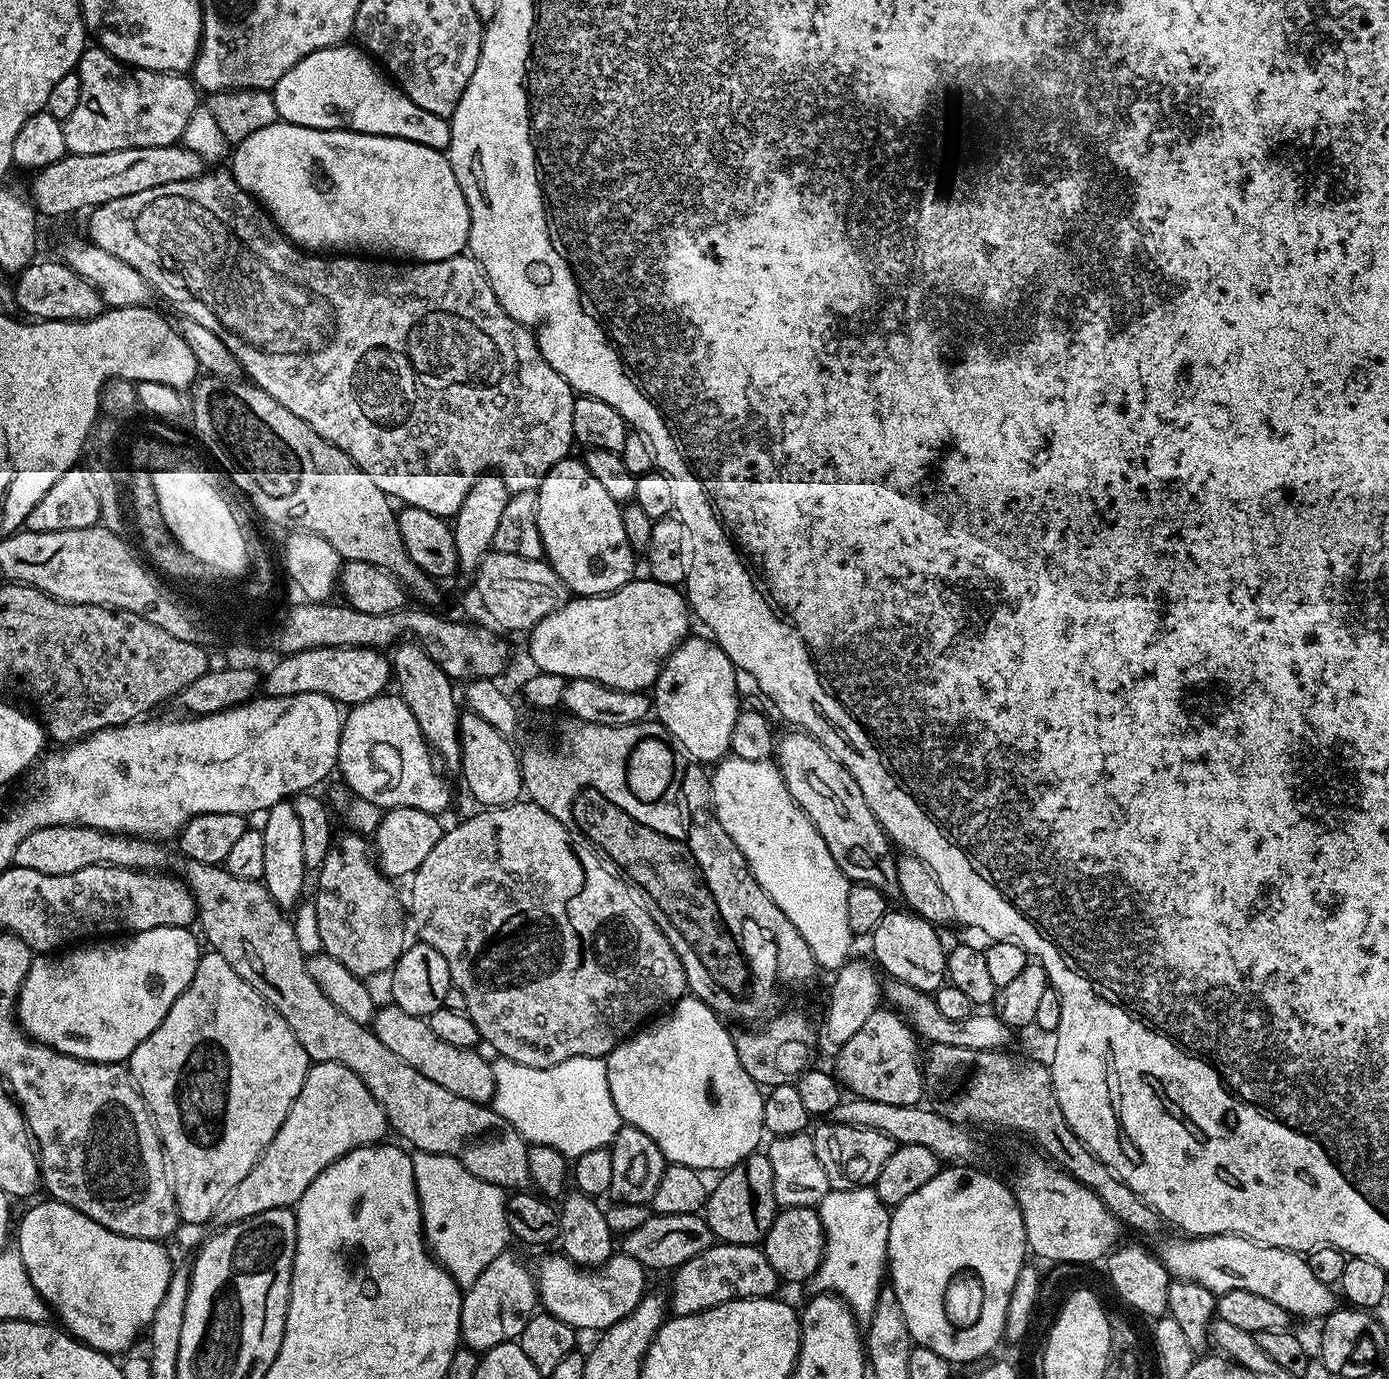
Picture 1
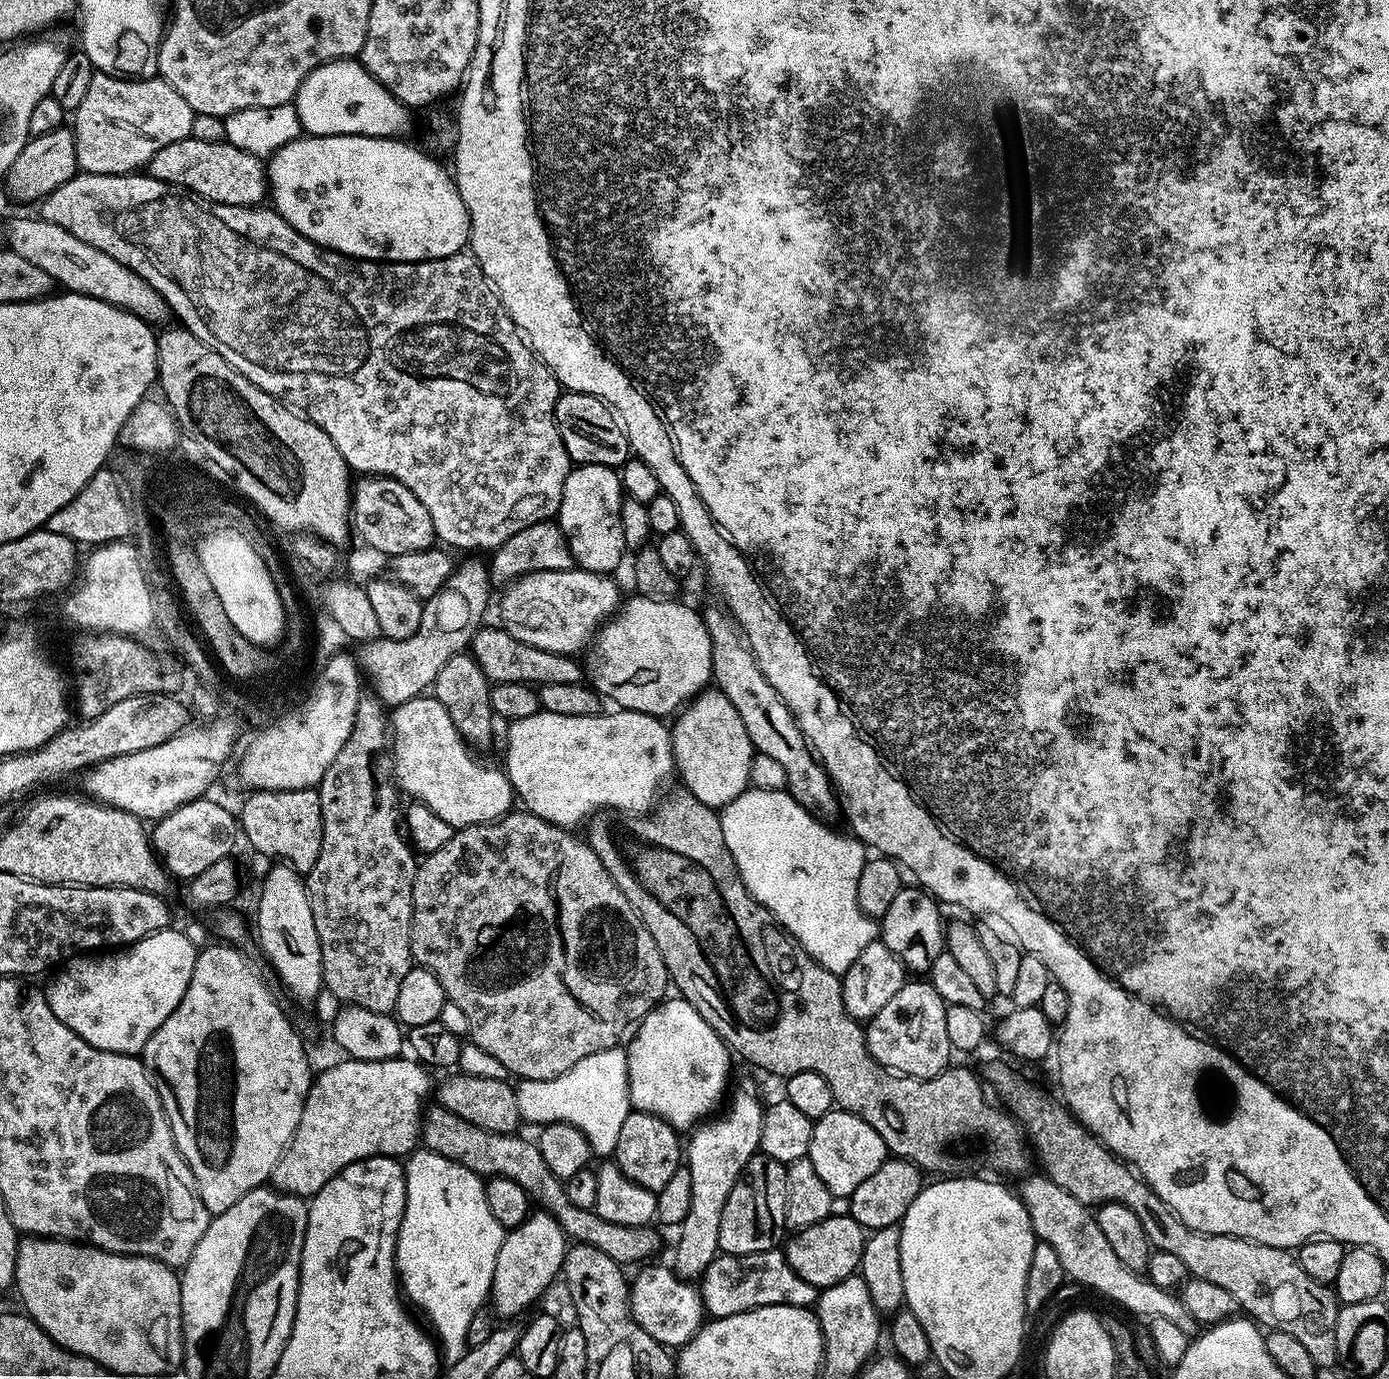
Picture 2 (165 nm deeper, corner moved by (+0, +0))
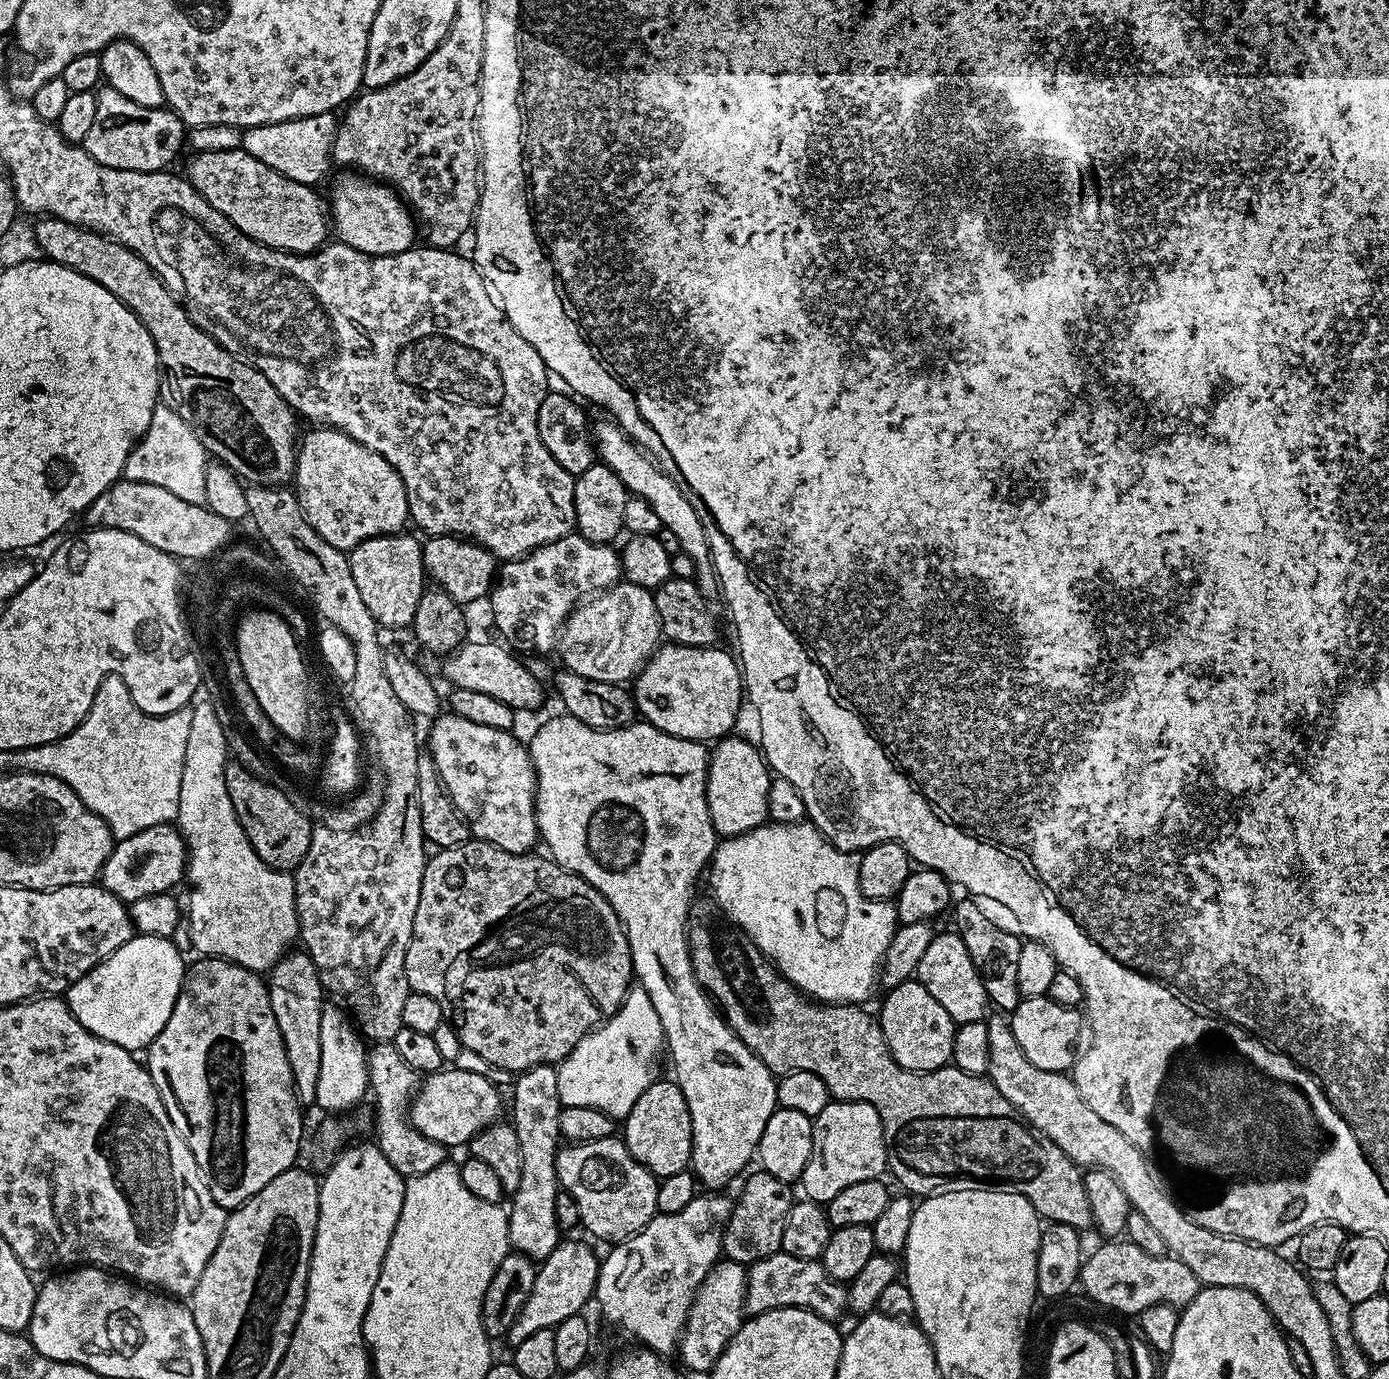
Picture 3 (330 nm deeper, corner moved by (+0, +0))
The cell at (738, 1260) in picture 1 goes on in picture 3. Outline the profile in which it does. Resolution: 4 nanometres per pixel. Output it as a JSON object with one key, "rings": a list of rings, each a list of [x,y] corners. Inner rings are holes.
{"rings":[[[779,1251],[747,1265],[746,1302],[744,1307],[749,1317],[779,1308],[807,1308],[823,1320],[840,1322],[844,1312],[849,1311],[848,1290],[841,1281],[835,1280],[820,1260],[794,1258],[794,1254]]]}

